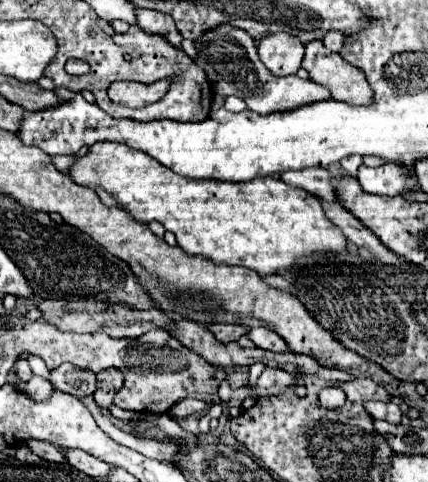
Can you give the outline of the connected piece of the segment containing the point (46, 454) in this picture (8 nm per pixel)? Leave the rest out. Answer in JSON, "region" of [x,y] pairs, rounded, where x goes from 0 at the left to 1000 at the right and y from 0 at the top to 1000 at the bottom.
{"region":[[[82,915],[82,919],[63,919],[63,923],[68,923],[68,932],[82,944],[91,944],[105,956],[119,956],[119,961],[152,961],[157,956],[152,936],[129,927],[129,923],[119,923],[119,919],[91,919],[91,915]]]}

